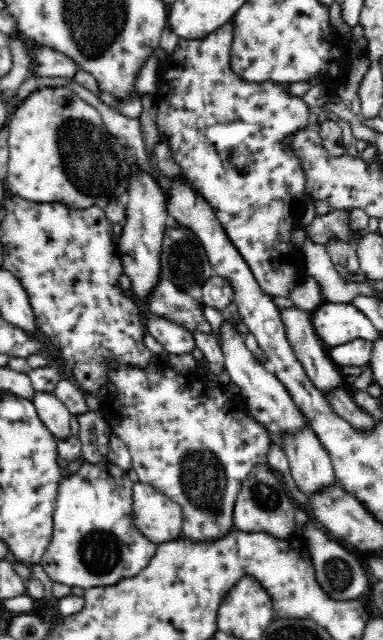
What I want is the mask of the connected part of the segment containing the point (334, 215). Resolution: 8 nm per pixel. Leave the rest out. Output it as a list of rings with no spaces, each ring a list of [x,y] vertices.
[[[332,208],[326,214],[317,215],[306,232],[306,236],[309,236],[313,242],[325,246],[331,241],[356,245],[364,234],[363,230],[357,232],[352,230],[349,210],[345,208]]]

